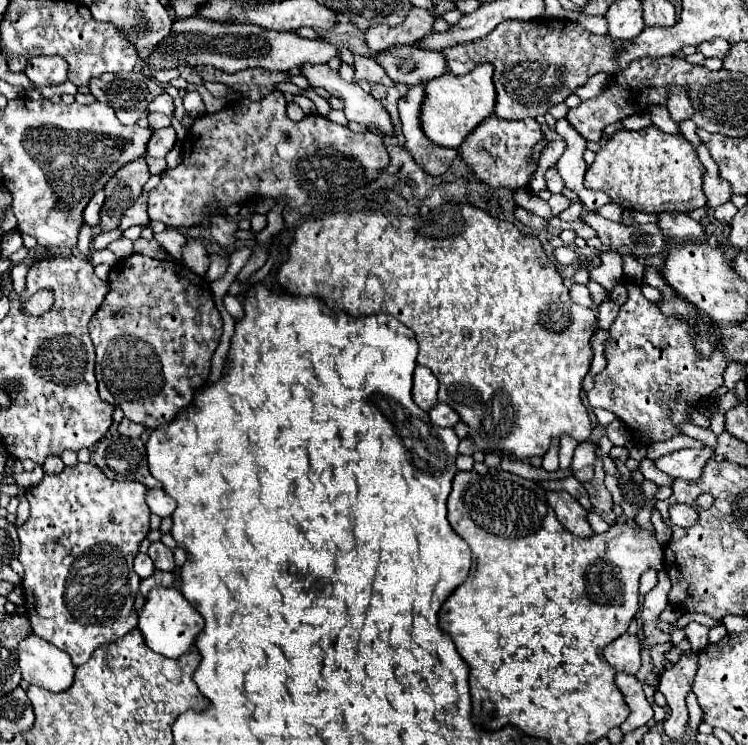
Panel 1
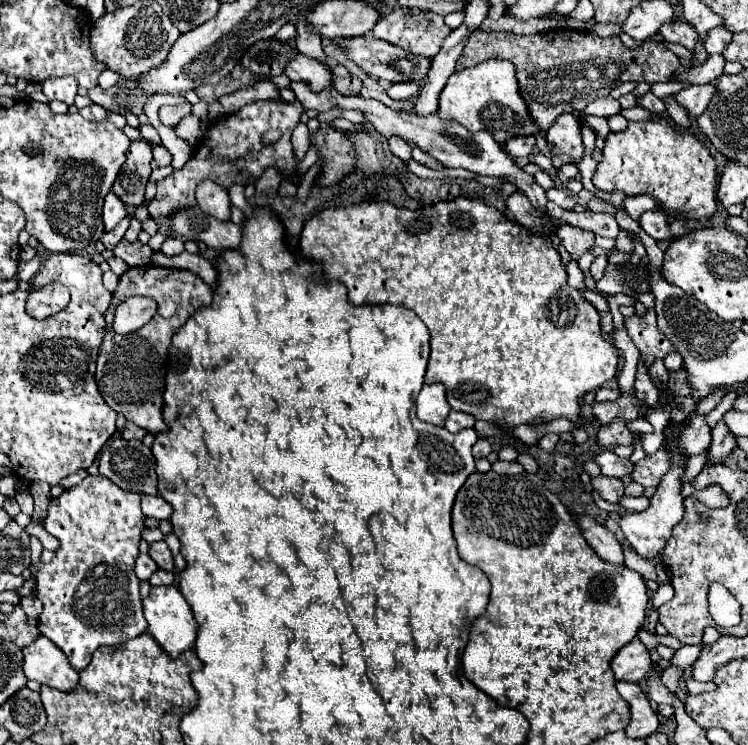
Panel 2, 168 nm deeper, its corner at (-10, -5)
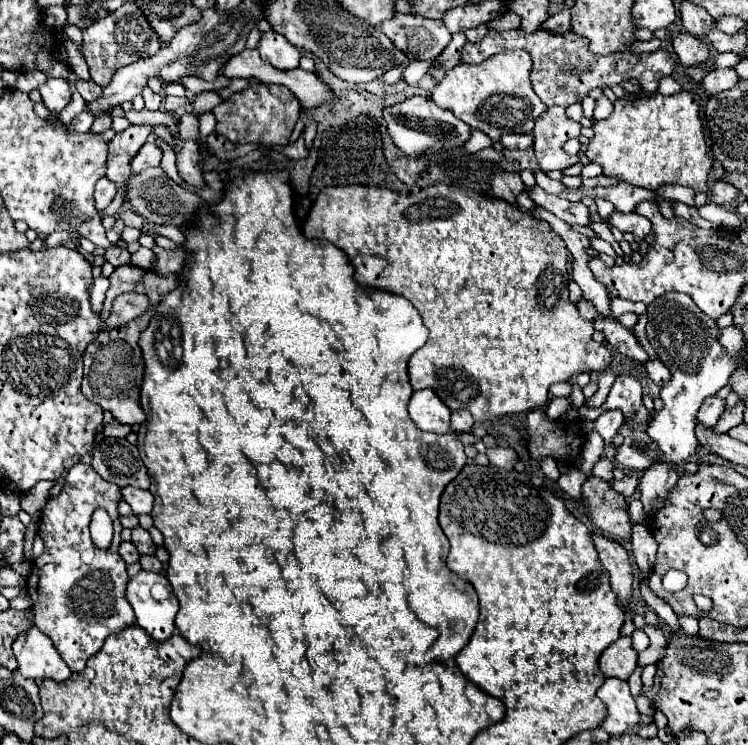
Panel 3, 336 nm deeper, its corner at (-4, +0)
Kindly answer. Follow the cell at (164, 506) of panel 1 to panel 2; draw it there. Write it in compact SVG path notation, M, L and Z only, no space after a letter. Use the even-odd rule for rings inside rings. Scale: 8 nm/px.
M146 494L146 496L142 496L140 506L148 518L156 518L156 520L168 520L168 516L172 514L172 506L160 496Z

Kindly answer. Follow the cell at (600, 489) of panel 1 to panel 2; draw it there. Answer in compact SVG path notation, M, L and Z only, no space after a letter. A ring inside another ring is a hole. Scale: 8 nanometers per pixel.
M596 476L592 478L592 488L608 502L616 504L624 496L624 482L610 476Z

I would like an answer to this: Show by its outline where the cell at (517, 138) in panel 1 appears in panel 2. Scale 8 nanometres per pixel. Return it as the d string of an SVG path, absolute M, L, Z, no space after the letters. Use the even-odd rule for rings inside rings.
M522 136L522 138L510 138L504 144L504 150L510 156L530 156L532 150L536 146L536 138L534 136Z

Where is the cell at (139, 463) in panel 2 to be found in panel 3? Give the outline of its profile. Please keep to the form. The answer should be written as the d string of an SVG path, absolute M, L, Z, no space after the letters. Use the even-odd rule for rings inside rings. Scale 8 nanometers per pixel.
M96 437L92 449L92 467L102 479L118 487L150 487L148 469L142 463L140 451L136 445L128 443L128 439Z

